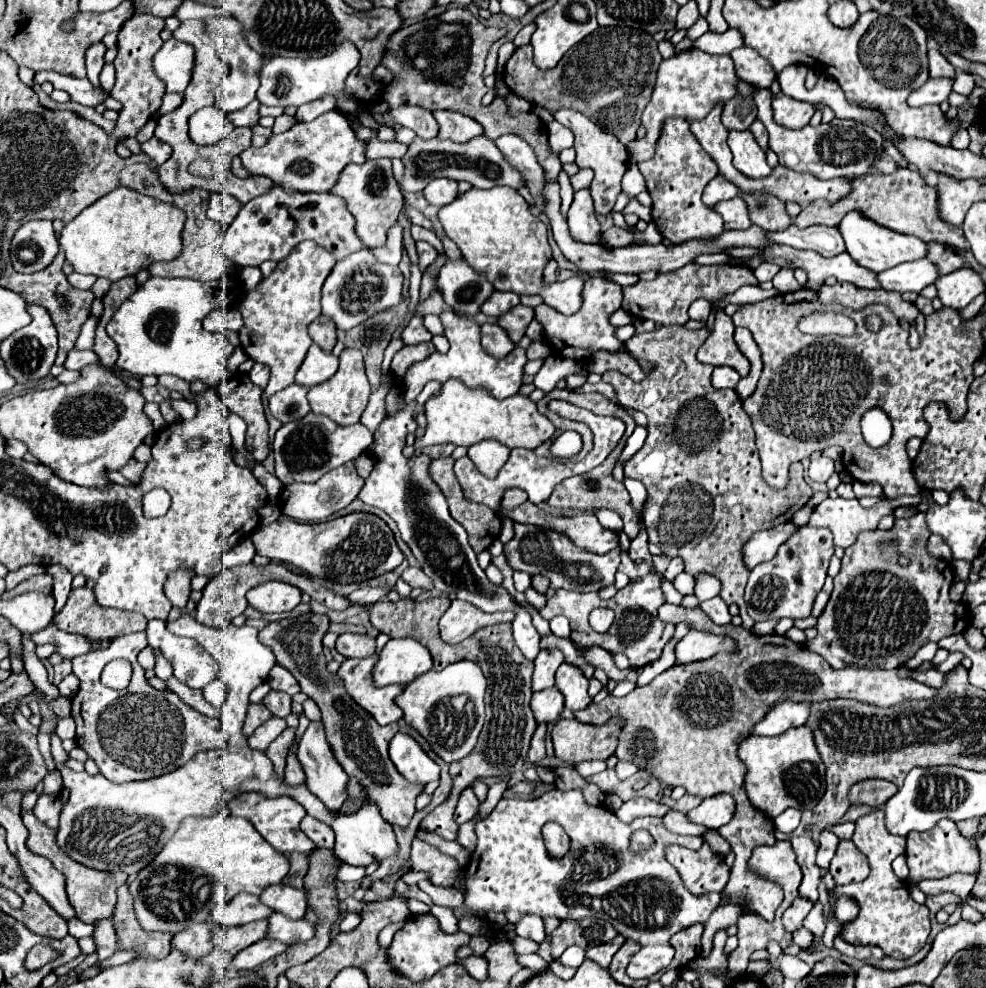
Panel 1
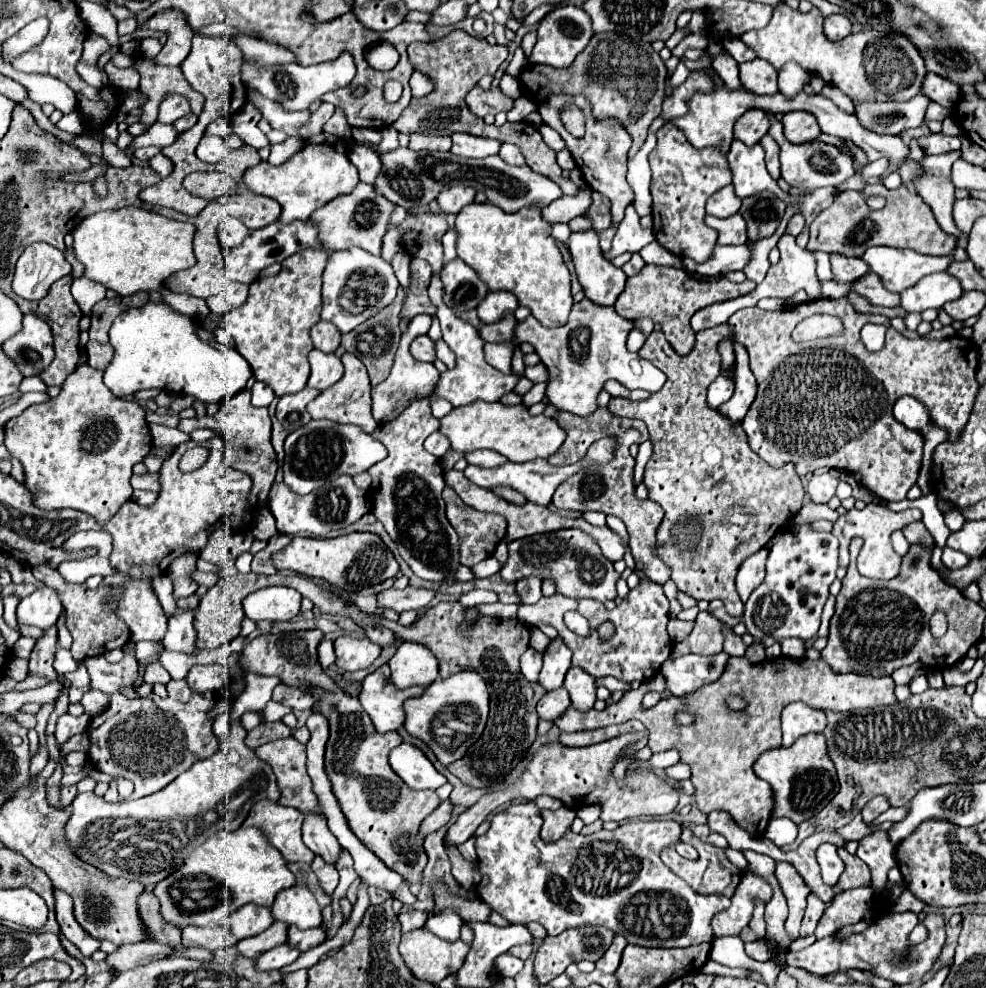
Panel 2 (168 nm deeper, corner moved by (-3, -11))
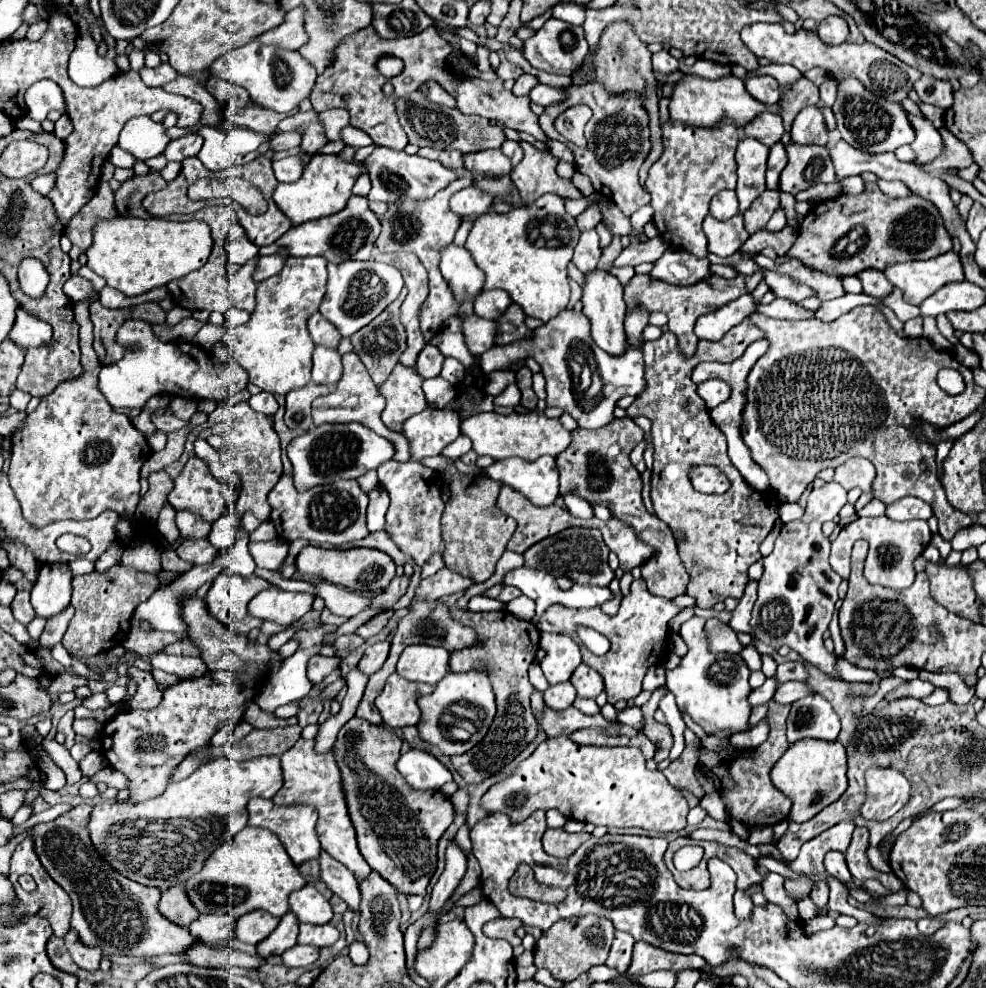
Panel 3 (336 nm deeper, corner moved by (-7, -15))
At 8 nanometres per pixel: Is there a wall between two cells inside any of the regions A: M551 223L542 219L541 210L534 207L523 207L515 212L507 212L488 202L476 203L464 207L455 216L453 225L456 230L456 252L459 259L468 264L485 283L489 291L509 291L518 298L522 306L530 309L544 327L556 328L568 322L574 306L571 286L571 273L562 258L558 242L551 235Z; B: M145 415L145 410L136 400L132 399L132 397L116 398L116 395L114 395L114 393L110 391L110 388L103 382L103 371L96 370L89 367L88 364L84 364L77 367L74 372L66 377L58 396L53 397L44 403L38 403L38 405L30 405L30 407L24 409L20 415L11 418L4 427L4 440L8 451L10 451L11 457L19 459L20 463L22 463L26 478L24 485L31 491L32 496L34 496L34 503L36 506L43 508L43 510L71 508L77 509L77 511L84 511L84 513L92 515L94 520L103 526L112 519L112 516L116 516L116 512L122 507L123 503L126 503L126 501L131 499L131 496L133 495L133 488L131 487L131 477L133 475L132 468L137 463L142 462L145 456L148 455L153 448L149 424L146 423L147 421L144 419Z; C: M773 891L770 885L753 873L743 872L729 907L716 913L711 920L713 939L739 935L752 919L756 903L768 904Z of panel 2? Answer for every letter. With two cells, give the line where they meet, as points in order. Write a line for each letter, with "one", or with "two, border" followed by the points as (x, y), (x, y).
A: one
B: one
C: one

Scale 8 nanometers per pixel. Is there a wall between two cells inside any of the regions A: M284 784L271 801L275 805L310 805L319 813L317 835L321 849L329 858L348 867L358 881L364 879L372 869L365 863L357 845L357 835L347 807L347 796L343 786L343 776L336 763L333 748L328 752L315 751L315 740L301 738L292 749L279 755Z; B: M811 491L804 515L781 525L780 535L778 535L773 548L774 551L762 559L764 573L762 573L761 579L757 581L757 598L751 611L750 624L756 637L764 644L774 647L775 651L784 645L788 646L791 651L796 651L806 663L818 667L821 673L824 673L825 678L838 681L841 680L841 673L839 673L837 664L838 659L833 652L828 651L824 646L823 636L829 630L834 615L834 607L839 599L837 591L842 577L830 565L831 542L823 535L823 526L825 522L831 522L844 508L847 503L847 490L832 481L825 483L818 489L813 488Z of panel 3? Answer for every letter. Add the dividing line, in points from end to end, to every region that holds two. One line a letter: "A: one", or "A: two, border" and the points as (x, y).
A: one
B: one

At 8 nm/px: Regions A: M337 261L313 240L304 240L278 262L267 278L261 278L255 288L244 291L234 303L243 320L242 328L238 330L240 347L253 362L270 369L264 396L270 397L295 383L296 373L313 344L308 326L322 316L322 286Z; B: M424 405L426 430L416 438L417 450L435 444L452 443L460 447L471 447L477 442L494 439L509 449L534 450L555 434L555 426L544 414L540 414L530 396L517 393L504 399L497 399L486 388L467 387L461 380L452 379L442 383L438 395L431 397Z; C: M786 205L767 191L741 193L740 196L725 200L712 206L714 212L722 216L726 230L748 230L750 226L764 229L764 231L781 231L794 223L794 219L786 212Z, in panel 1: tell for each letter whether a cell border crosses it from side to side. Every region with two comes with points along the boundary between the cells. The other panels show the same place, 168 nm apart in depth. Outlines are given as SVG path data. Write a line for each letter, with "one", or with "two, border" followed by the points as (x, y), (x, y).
A: one
B: one
C: two, border (740, 194), (741, 199), (746, 204), (748, 217), (752, 224)

